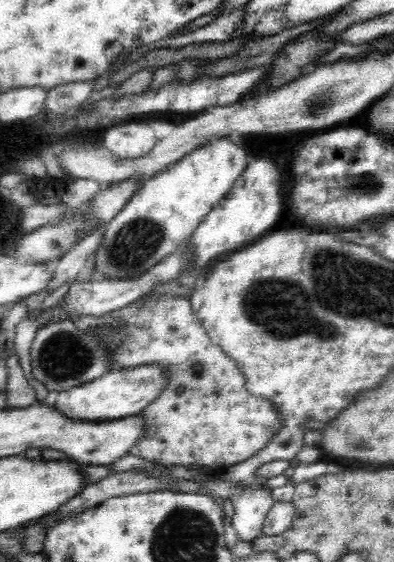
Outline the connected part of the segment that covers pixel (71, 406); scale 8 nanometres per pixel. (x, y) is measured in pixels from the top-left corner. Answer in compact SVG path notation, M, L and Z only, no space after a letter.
M158 364L140 365L135 367L116 368L103 374L92 382L81 383L70 390L61 391L52 398L56 409L68 421L112 422L122 417L138 415L150 402L157 398L157 394L165 385L167 374Z

